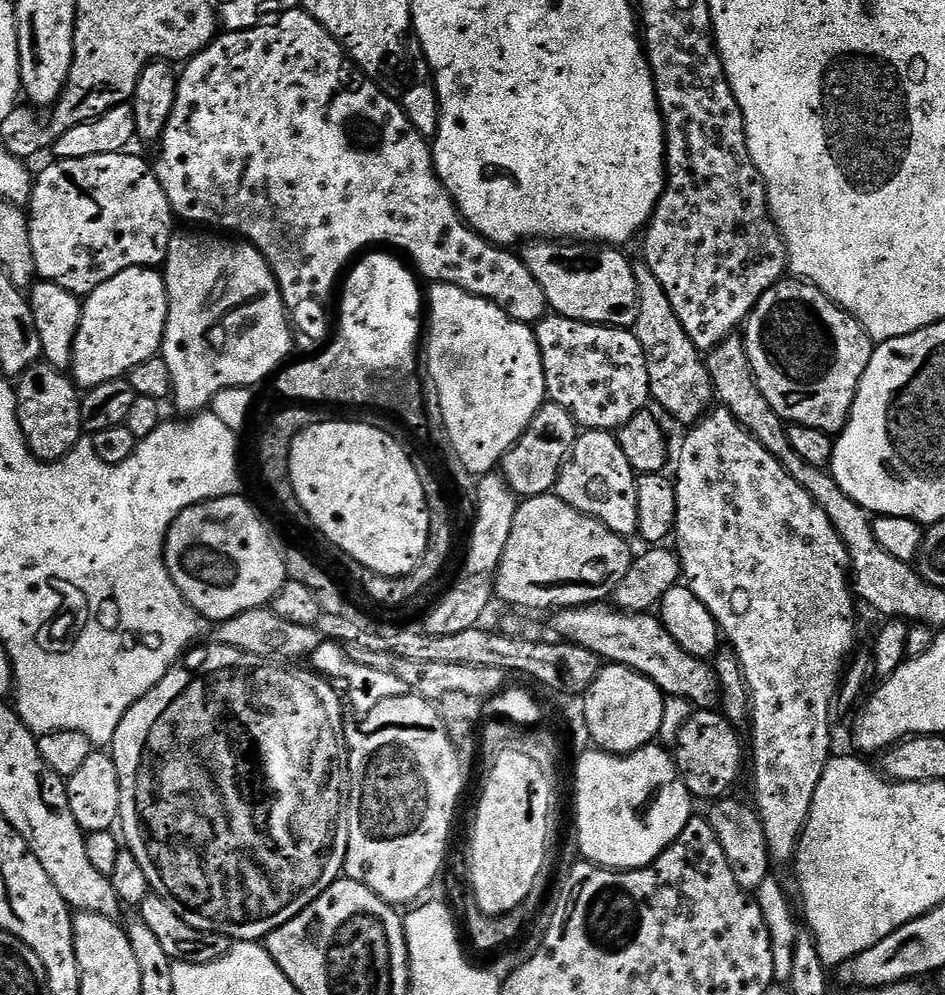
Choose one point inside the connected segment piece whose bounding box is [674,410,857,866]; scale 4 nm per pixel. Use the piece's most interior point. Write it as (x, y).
(762, 556)

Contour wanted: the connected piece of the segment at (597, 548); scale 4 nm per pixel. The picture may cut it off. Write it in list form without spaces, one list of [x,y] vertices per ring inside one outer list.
[[[555,494],[547,496],[535,496],[529,500],[523,501],[517,507],[514,514],[514,526],[510,530],[510,538],[506,541],[506,550],[502,550],[502,558],[500,564],[496,567],[494,573],[494,596],[497,601],[505,600],[508,604],[513,604],[513,609],[524,610],[520,608],[552,608],[551,610],[559,610],[561,608],[579,608],[585,604],[594,604],[604,602],[615,593],[618,582],[622,582],[622,578],[626,578],[626,570],[630,570],[634,559],[634,552],[628,549],[629,541],[623,536],[614,534],[602,522],[598,522],[592,516],[582,514],[578,510],[574,510],[574,506],[570,506],[566,502],[562,502],[560,497]]]

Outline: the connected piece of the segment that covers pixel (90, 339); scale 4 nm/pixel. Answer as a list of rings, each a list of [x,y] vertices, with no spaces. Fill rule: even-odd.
[[[156,268],[122,270],[110,282],[102,282],[83,301],[80,325],[74,338],[74,358],[70,369],[77,389],[102,386],[102,382],[127,377],[134,366],[142,366],[161,351],[164,323],[168,320],[168,291]]]

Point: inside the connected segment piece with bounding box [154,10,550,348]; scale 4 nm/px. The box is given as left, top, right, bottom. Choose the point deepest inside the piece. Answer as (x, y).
(273, 134)

